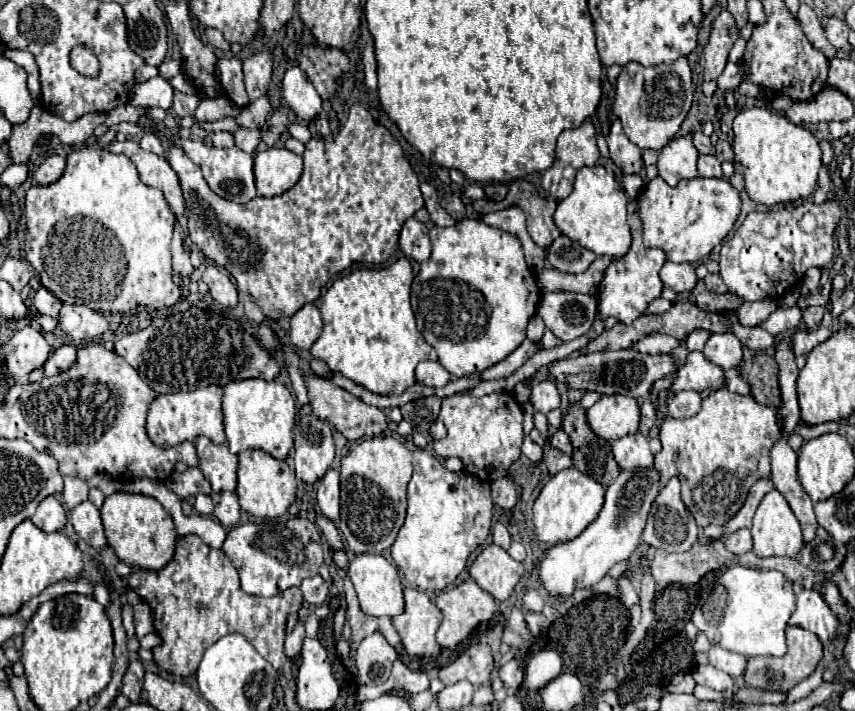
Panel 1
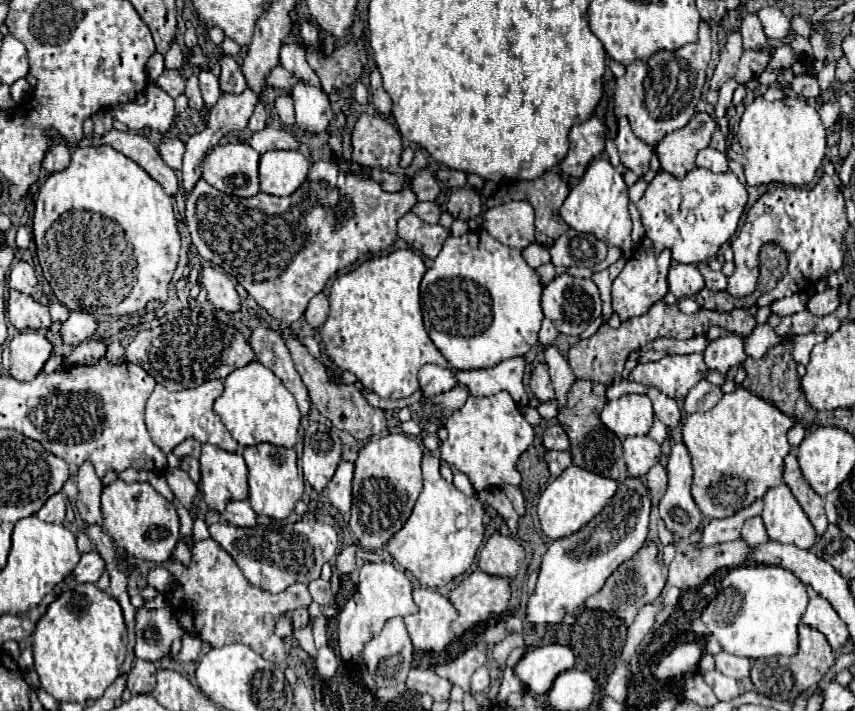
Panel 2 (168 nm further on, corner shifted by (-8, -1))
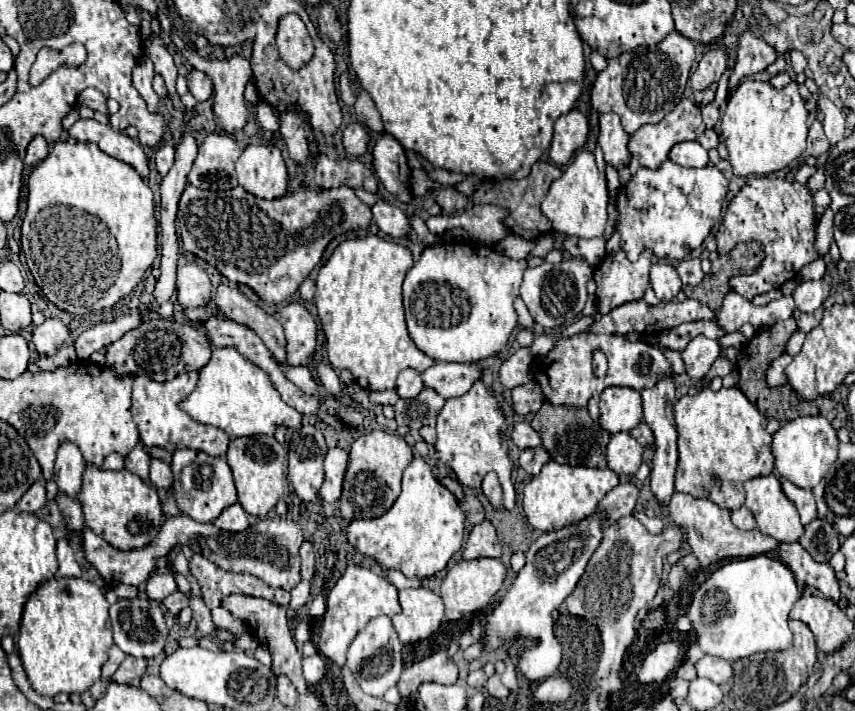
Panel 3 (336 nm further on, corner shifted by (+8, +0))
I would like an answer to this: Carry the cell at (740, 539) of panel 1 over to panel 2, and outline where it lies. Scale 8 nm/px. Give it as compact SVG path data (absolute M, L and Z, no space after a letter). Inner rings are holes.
M752 517L744 523L742 539L752 547L756 547L760 543L768 543L768 535L766 535L766 529L764 529L764 523L760 517Z

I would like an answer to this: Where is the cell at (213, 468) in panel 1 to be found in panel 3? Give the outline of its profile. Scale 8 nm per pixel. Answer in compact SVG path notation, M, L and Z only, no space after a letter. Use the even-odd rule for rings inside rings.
M176 450L172 454L172 496L180 508L180 512L188 514L196 522L214 522L224 508L238 502L232 470L224 458L212 458L200 450Z

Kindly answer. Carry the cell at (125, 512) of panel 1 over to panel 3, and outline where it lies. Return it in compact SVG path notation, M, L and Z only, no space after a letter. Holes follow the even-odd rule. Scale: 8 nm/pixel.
M86 466L78 494L84 520L90 530L120 550L134 550L150 544L162 524L162 508L156 488L128 470L102 470Z

